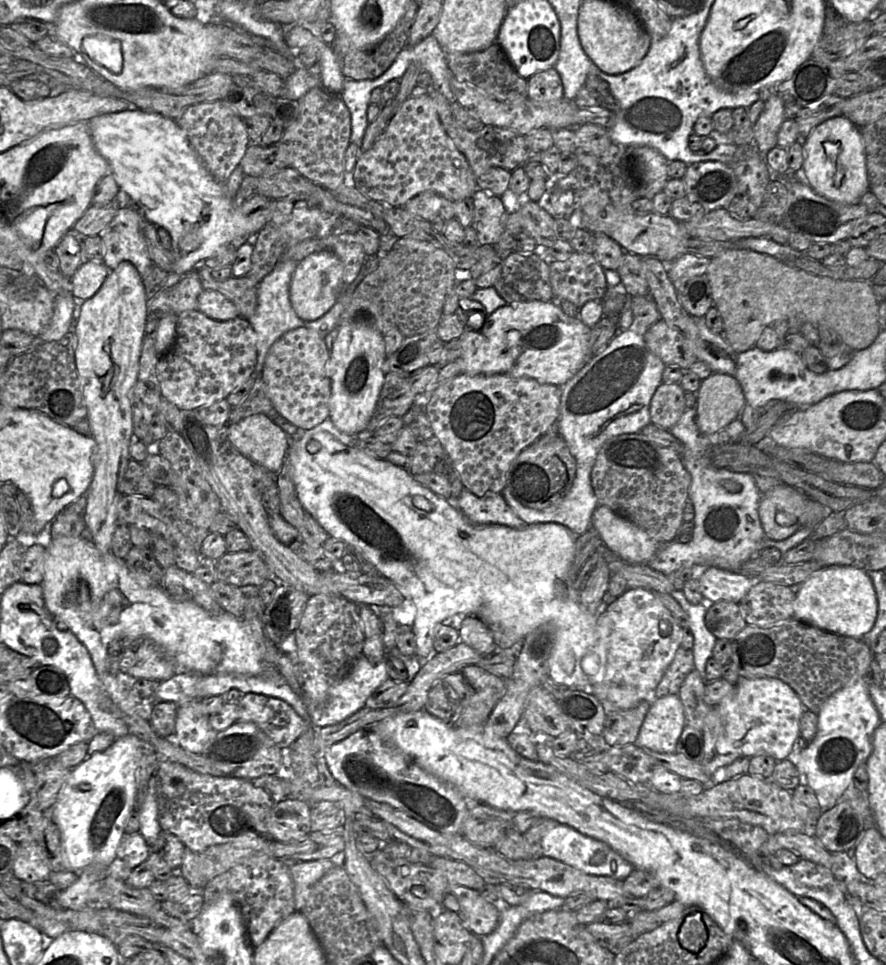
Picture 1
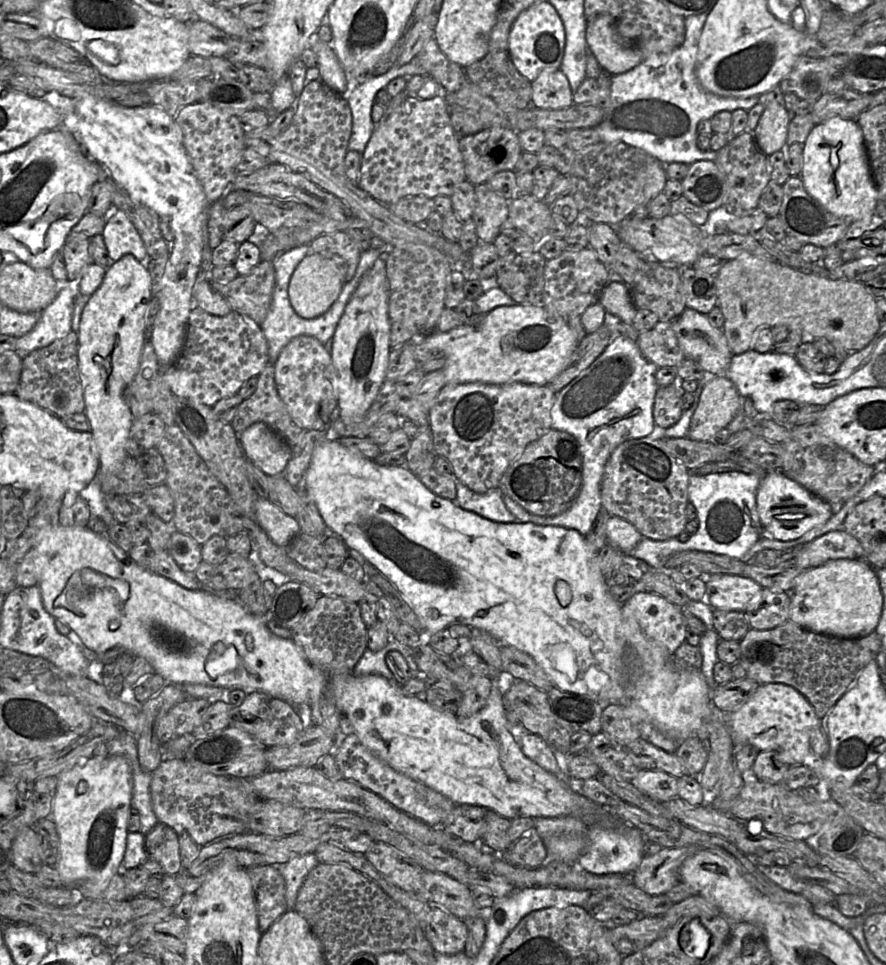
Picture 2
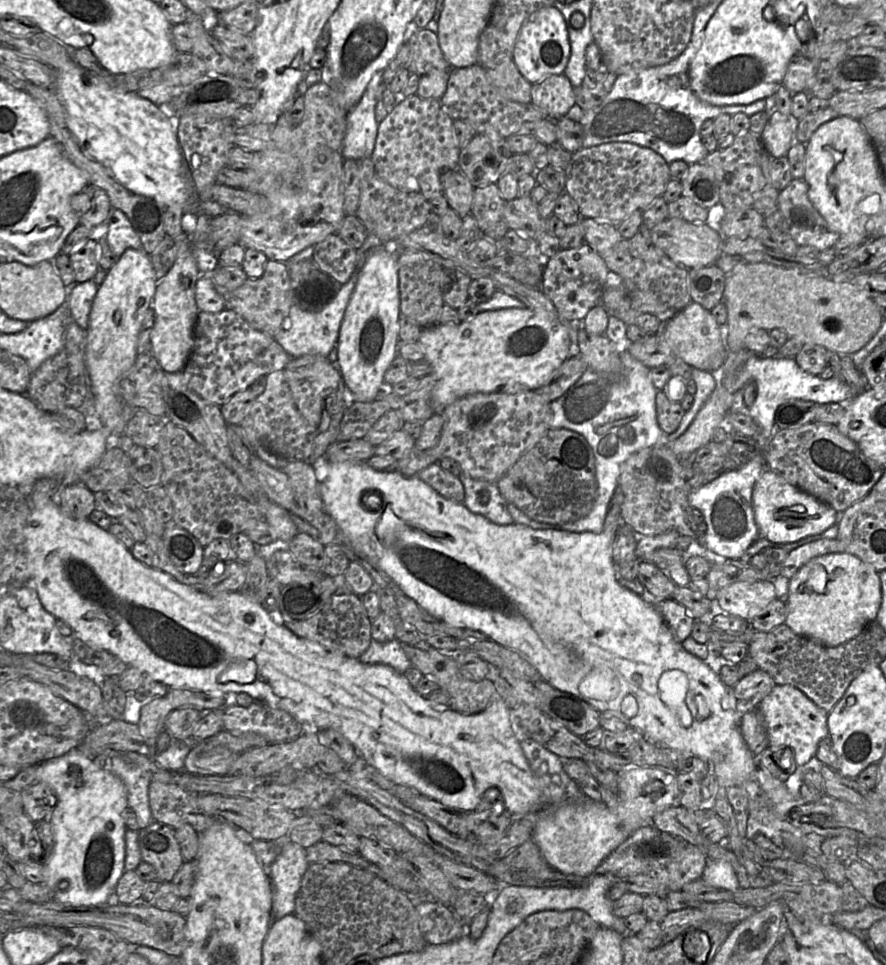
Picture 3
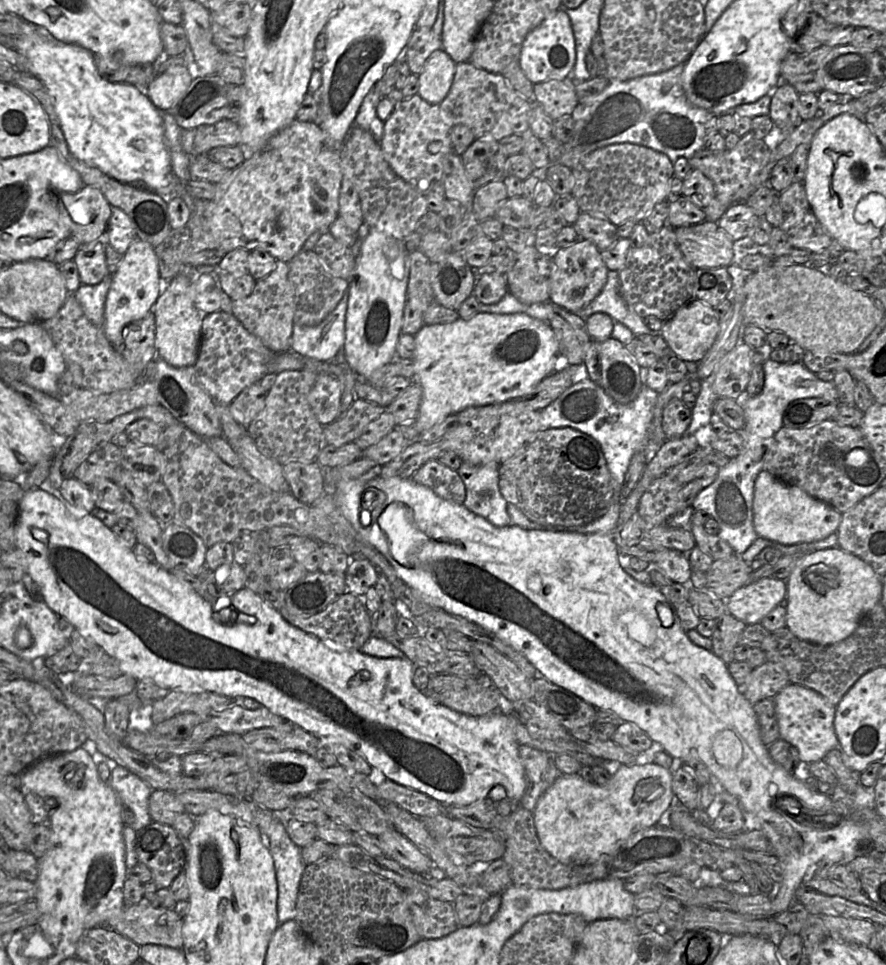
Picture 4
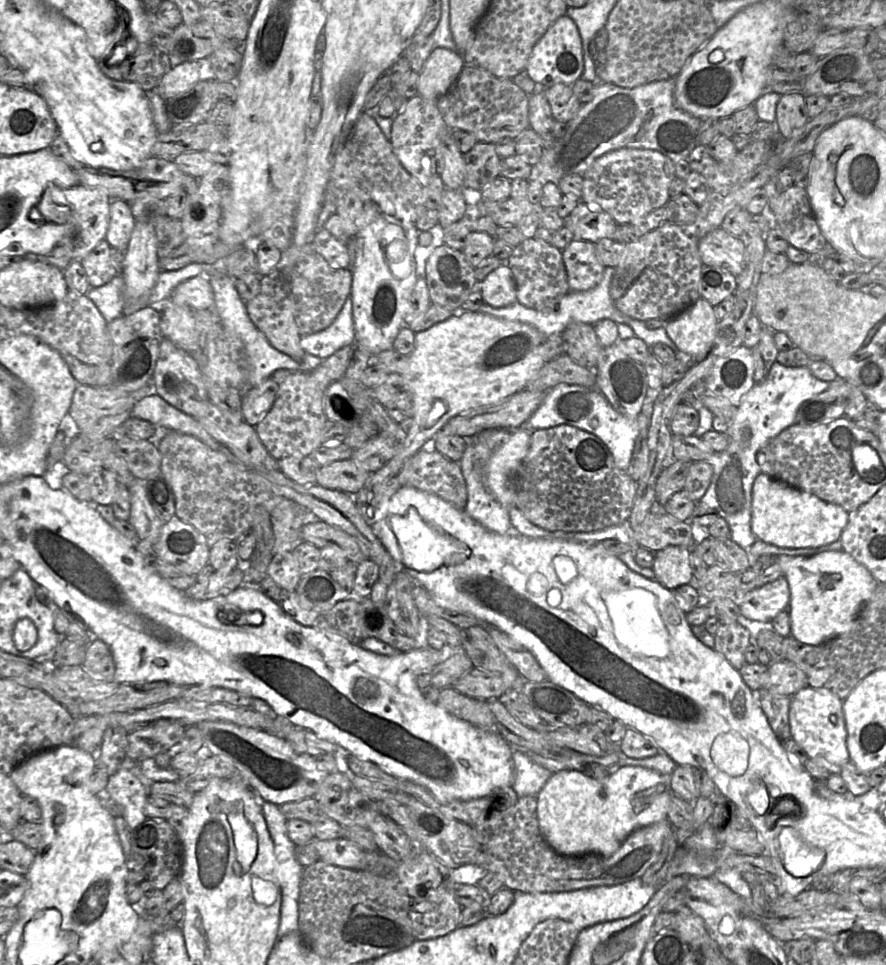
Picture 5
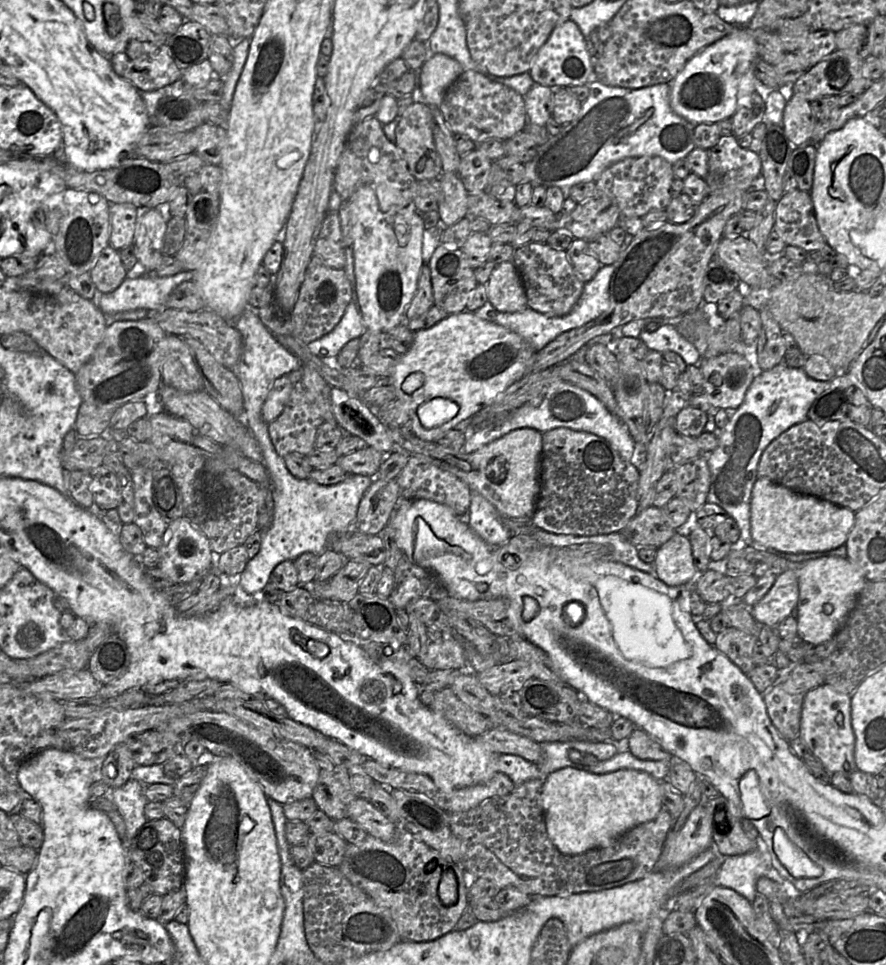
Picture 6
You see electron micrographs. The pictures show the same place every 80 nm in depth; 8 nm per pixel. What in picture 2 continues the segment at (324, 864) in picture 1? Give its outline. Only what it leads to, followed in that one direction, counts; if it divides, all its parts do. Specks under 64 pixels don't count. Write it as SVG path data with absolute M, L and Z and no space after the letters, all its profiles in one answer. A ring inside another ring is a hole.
M307 853L276 865L286 885L287 908L294 909L299 890L309 872L320 863L314 853Z

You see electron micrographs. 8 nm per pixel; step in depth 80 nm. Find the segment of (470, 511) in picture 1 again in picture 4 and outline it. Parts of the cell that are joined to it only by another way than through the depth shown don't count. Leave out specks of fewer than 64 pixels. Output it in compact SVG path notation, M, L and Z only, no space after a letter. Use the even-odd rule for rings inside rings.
M463 462L457 470L464 482L466 496L463 505L471 512L498 527L511 524L507 501L499 488L499 464L489 462L472 465Z

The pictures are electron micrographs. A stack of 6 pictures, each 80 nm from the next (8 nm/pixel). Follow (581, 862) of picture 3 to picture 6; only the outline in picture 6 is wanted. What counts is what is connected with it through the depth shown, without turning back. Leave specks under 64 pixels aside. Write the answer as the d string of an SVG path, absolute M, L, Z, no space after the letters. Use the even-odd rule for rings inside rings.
M566 767L543 779L541 803L547 834L565 855L611 846L628 830L654 819L663 808L660 781L638 770L598 775Z

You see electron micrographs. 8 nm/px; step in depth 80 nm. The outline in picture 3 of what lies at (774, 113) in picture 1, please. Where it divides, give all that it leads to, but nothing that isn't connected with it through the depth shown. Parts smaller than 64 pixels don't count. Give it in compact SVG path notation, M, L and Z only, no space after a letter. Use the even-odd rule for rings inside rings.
M775 114L769 118L760 138L771 158L787 156L795 143L798 121L792 115Z

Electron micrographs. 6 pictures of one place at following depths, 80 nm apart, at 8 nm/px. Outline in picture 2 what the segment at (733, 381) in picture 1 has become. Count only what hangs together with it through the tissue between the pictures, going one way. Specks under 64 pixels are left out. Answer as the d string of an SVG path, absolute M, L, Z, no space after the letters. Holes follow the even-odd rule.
M706 375L687 438L710 441L731 422L739 411L740 397L734 383L721 375Z

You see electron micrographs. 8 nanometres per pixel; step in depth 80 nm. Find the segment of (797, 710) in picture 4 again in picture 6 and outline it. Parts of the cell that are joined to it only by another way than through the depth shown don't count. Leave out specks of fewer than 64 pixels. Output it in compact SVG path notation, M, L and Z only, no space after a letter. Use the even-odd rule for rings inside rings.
M822 684L804 694L799 737L831 774L835 772L849 776L857 770L855 763L855 734L851 722L851 695L835 690L831 685Z

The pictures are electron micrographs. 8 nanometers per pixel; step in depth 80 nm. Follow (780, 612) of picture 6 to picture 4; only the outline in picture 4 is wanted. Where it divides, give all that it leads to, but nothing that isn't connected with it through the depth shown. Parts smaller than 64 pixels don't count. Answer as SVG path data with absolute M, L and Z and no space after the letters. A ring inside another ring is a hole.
M764 578L736 590L727 600L728 613L746 625L760 623L777 605L785 604L787 582Z

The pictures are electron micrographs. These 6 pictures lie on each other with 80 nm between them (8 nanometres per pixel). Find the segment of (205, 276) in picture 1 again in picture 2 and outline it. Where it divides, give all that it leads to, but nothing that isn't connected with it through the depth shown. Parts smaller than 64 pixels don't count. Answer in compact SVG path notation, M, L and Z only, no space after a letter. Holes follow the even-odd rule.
M260 261L249 274L238 275L228 282L209 281L233 311L249 316L259 325L264 321L275 284L272 261Z

